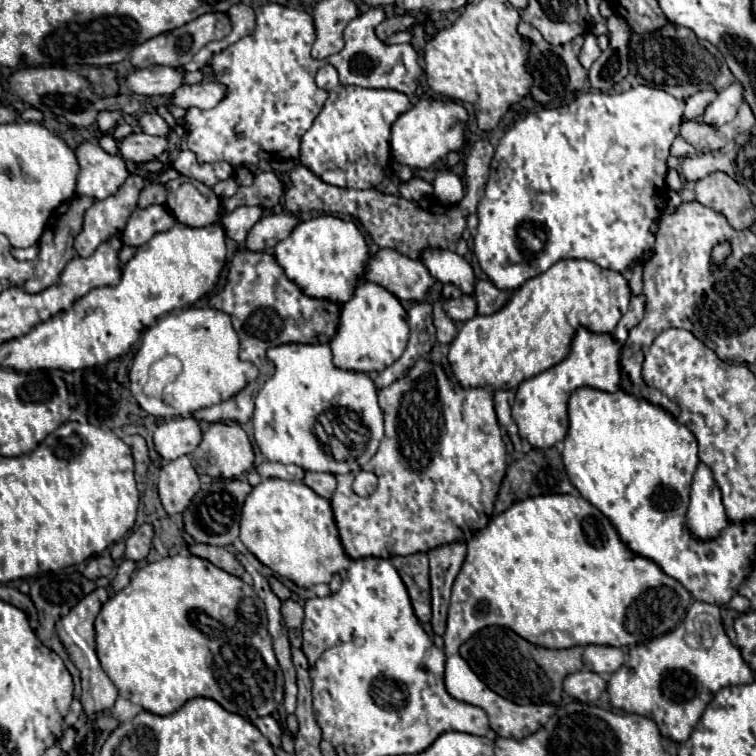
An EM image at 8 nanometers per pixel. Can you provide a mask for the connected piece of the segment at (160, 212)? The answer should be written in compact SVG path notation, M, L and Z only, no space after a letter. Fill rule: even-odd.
M149 206L145 210L137 208L121 234L121 242L125 246L141 246L151 240L153 234L169 230L173 224L175 218L165 206Z

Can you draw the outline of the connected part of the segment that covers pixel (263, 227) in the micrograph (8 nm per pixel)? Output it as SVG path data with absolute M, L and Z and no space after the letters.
M269 214L253 226L253 230L245 240L245 248L255 252L271 250L275 242L285 240L285 236L289 236L289 232L293 232L297 224L299 224L299 218L293 214Z

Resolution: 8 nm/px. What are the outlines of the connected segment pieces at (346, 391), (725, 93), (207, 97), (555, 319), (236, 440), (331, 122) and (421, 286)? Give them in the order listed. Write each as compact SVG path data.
M281 344L269 348L267 356L275 364L275 374L257 392L253 412L255 444L267 460L297 464L309 472L345 472L345 462L337 462L313 432L317 416L331 406L353 410L369 428L369 438L383 438L383 412L377 402L375 382L363 372L337 368L329 344Z
M733 82L731 86L723 88L717 98L705 108L705 114L701 118L703 124L709 124L709 126L721 126L721 124L727 124L735 118L737 114L737 108L741 106L743 102L743 94L741 94L741 84Z
M201 82L201 84L183 84L175 90L171 102L179 108L215 108L227 96L227 88L217 82Z
M559 260L547 272L527 280L519 290L515 290L509 302L491 316L475 316L463 324L457 338L449 348L449 366L461 388L493 388L515 390L525 378L533 378L547 368L559 364L571 350L571 342L579 326L593 334L611 334L619 318L629 306L629 286L619 272L603 270L589 260Z
M217 422L207 428L207 432L203 434L203 442L197 446L191 460L199 474L209 474L213 478L239 478L241 474L253 468L255 454L249 436L241 426L229 426Z
M327 64L317 72L319 84L329 92L329 98L315 118L313 126L305 132L301 138L301 154L299 160L305 168L309 168L317 178L321 178L327 184L339 186L339 188L355 188L355 190L367 190L381 184L385 178L385 170L391 164L391 126L393 122L409 110L409 98L395 90L373 90L373 88L359 88L359 86L343 86L337 82L337 70Z
M379 250L379 254L369 260L365 280L387 288L399 300L415 300L415 302L427 300L427 292L435 286L435 278L429 274L429 270L425 268L425 264L421 260L411 260L395 250Z

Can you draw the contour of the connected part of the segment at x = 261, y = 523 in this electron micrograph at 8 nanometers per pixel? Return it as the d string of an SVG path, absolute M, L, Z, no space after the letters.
M261 480L247 496L241 512L241 542L275 574L303 588L319 582L329 584L333 574L345 572L351 564L339 540L331 502L301 482Z

